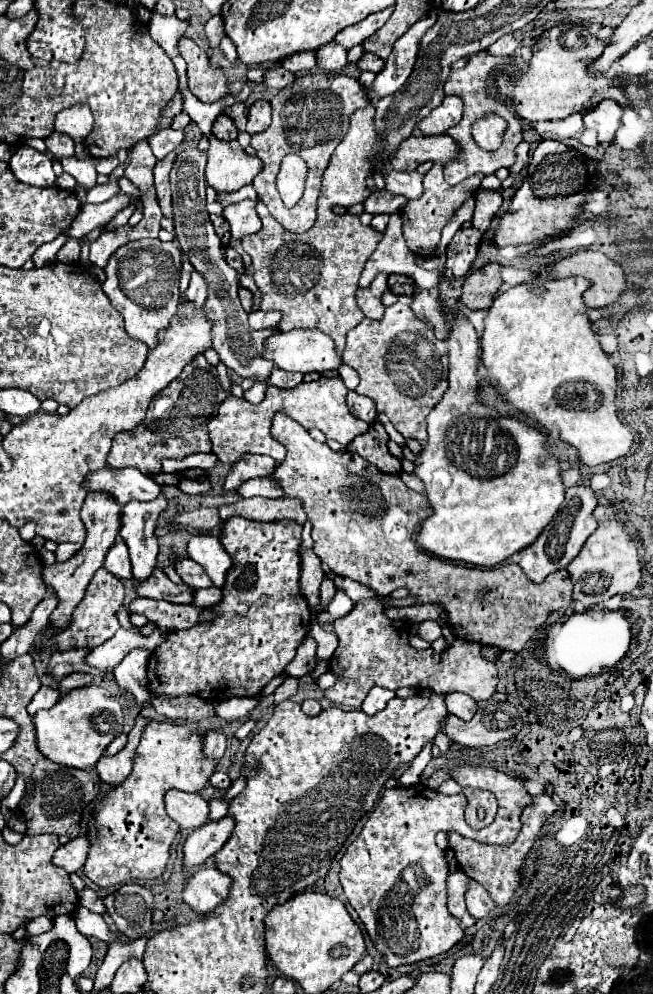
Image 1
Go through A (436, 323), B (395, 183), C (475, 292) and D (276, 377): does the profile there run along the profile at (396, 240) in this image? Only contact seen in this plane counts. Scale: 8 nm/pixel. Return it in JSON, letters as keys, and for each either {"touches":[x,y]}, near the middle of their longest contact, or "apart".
{"A":{"touches":[425,289]},"B":"apart","C":"apart","D":"apart"}

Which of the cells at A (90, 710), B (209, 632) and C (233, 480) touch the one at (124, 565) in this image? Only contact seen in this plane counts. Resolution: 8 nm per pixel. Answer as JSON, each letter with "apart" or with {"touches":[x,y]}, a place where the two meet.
{"A":"apart","B":"apart","C":"apart"}

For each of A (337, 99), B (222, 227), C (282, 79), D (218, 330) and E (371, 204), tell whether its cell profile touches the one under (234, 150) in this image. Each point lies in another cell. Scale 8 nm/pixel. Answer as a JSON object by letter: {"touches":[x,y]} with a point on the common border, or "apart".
{"A":{"touches":[260,170]},"B":"apart","C":"apart","D":{"touches":[204,168]},"E":"apart"}

